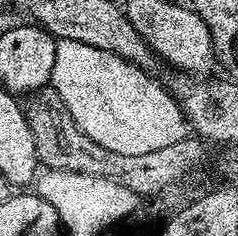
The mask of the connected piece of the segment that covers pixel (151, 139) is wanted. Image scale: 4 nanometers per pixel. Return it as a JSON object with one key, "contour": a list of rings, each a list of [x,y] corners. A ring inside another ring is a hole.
{"contour":[[[56,40],[53,48],[51,85],[63,97],[75,125],[99,141],[111,153],[147,153],[185,139],[187,120],[170,88],[156,83],[150,72],[142,71],[107,49],[83,45],[83,41]]]}

